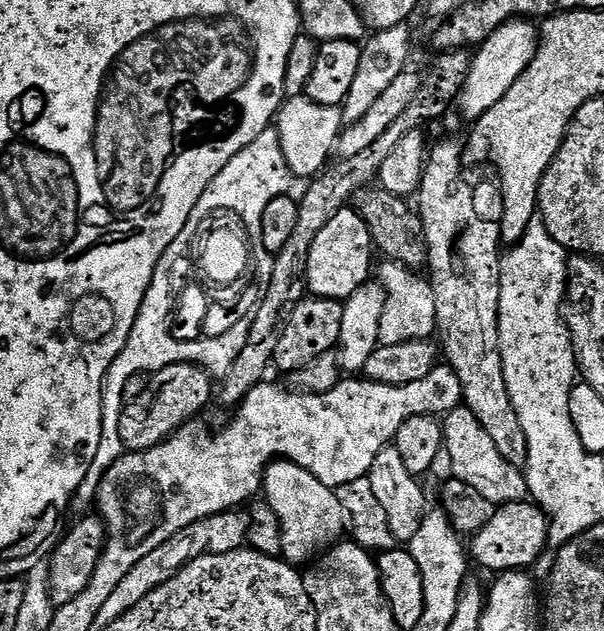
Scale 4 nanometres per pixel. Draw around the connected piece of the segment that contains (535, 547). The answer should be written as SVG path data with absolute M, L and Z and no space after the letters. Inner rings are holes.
M519 502L516 504L501 505L495 511L492 522L484 526L468 544L468 552L482 568L487 568L493 574L503 572L517 572L529 569L529 564L534 564L542 556L542 551L547 551L550 539L550 522L546 513L533 502Z

